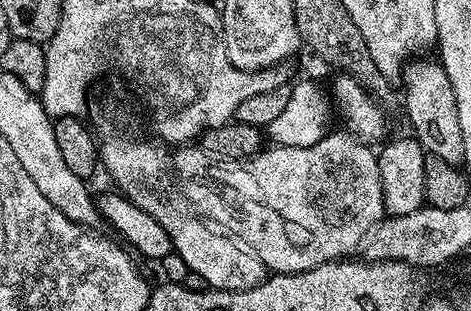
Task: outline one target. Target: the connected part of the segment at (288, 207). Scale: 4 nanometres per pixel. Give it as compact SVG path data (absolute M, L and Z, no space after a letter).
M336 129L328 134L327 137L311 145L309 148L290 148L277 145L269 146L270 149L261 150L255 156L256 167L251 167L248 159L219 159L217 155L212 155L205 151L199 145L184 145L179 148L180 151L171 156L170 163L180 174L180 179L184 182L184 191L188 194L188 199L196 203L195 210L199 212L205 220L211 221L217 228L223 229L233 239L239 241L249 251L253 251L265 265L269 272L278 275L289 275L290 273L302 273L303 271L312 271L318 265L330 263L333 261L343 260L360 242L367 240L373 234L374 228L385 218L384 198L382 197L382 181L378 177L378 161L376 160L377 152L367 142L360 142L355 136L345 133L343 130Z

